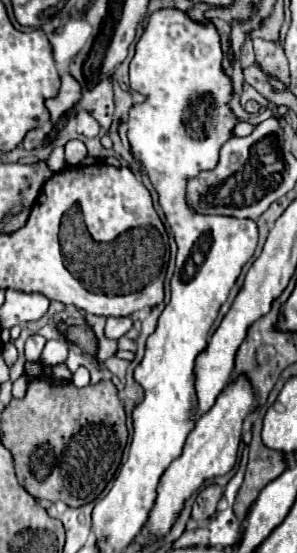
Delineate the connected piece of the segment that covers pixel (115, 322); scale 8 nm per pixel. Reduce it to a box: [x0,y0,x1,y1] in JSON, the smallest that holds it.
[104,318,132,340]

